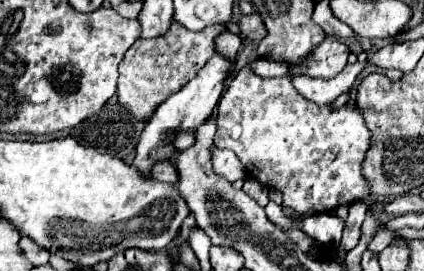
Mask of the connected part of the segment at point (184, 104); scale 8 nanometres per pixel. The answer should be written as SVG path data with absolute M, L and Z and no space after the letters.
M215 52L207 64L197 72L197 76L193 80L189 80L177 94L173 94L171 98L167 98L165 102L161 102L153 114L153 118L147 122L143 134L141 134L141 140L137 144L137 156L133 160L133 166L137 166L143 176L147 178L149 176L149 166L153 166L153 162L157 160L169 160L169 156L173 154L173 146L171 146L171 140L173 140L173 134L175 130L185 130L185 132L191 132L195 126L199 126L201 122L205 122L205 116L209 118L221 98L221 92L223 92L223 86L225 86L225 80L229 76L229 66L231 66L231 60L219 52Z

